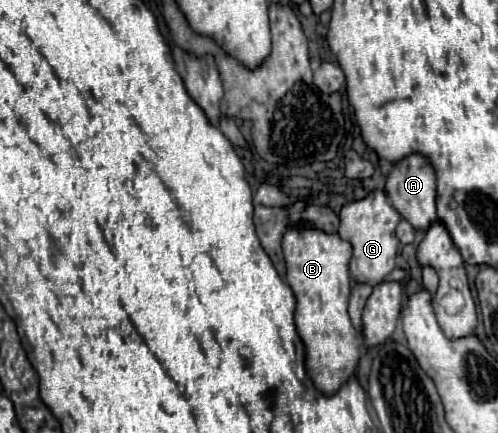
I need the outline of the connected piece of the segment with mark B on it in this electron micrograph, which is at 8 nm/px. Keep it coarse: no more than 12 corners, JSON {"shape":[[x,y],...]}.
{"shape":[[298,220],[282,250],[308,374],[334,394],[356,372],[352,246]]}

